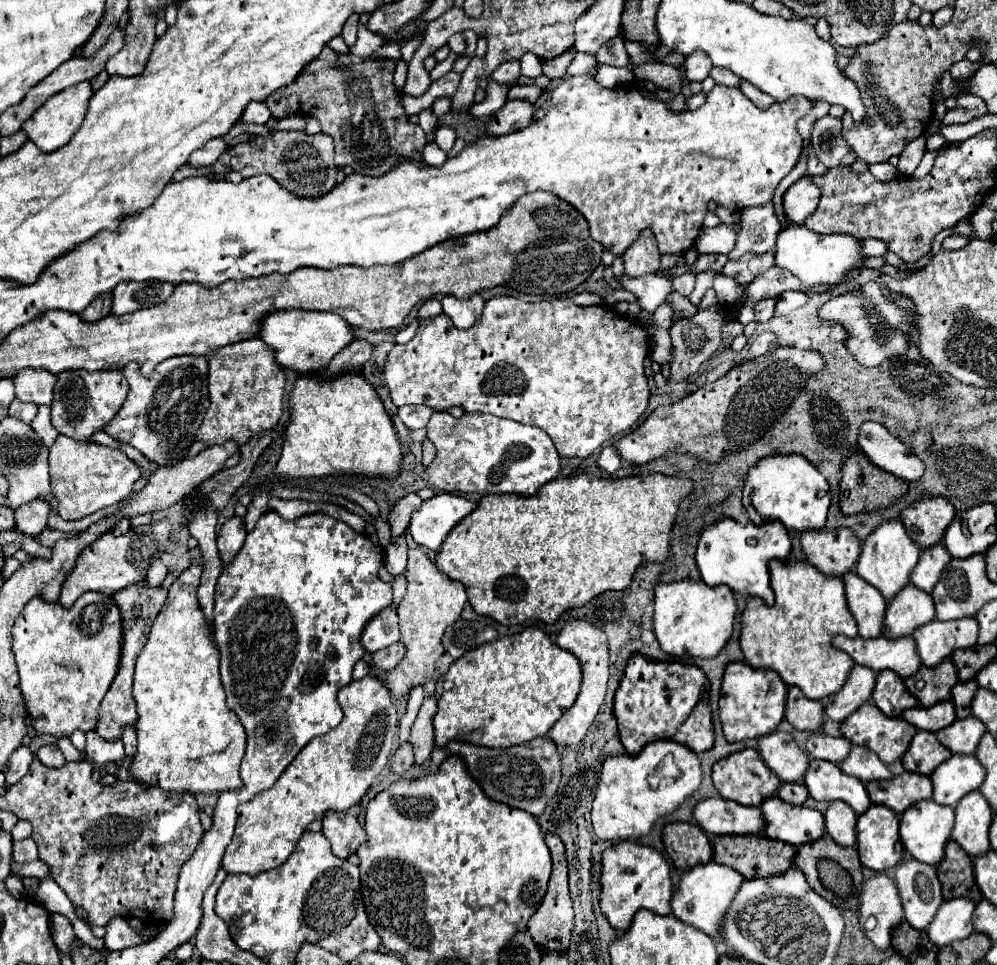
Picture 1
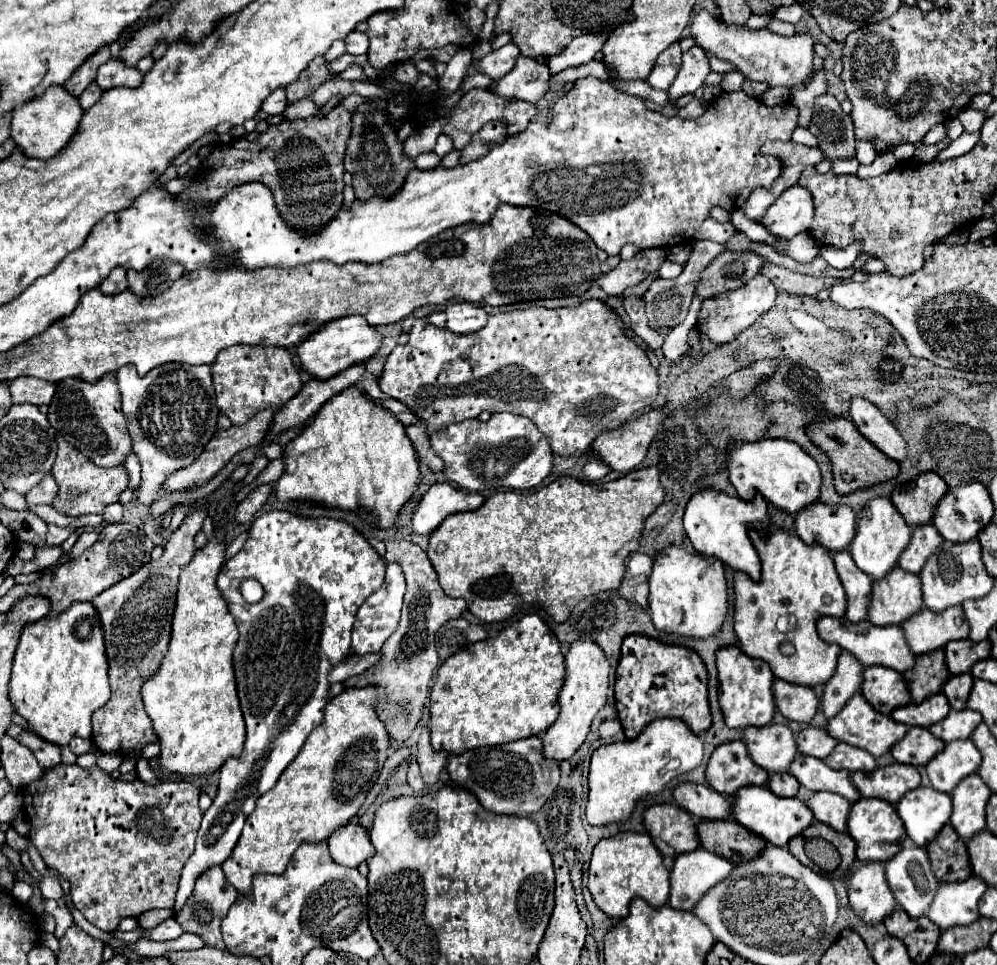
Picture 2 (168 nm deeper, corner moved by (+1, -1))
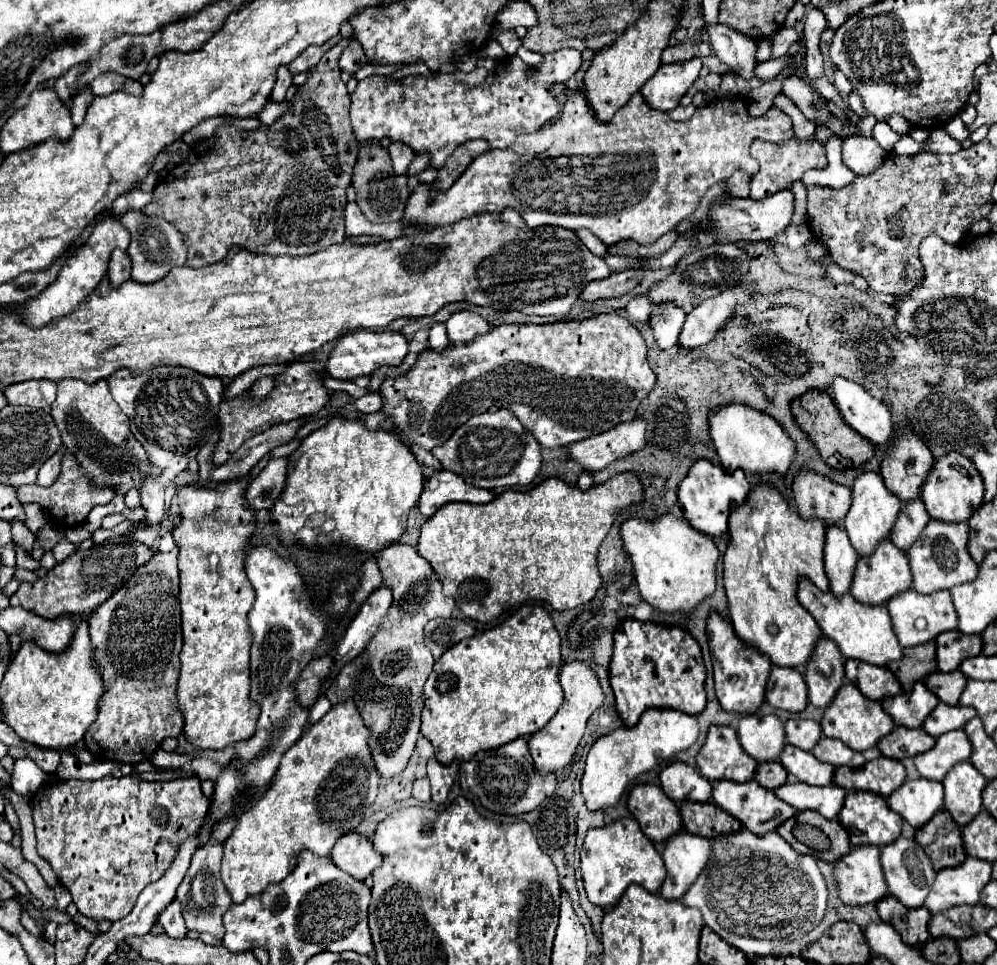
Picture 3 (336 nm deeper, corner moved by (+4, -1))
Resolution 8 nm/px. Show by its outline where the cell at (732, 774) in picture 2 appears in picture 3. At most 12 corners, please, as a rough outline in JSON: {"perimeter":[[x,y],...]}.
{"perimeter":[[712,725],[696,757],[710,781],[746,783],[758,761],[736,731]]}

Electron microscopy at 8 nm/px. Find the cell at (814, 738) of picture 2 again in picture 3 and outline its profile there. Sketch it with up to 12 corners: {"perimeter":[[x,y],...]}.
{"perimeter":[[808,719],[786,721],[790,745],[812,751],[822,727]]}

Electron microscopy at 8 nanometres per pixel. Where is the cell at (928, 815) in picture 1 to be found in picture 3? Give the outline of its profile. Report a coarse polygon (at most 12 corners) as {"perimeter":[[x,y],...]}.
{"perimeter":[[906,781],[888,805],[914,829],[944,809],[944,787]]}

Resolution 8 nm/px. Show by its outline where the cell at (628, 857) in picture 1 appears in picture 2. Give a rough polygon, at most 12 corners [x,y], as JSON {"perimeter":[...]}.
{"perimeter":[[647,833],[601,839],[589,865],[597,907],[665,905],[669,871]]}

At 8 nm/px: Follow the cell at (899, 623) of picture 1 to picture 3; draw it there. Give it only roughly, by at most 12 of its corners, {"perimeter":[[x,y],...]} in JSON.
{"perimeter":[[884,541],[858,559],[852,597],[886,605],[912,589],[908,557]]}

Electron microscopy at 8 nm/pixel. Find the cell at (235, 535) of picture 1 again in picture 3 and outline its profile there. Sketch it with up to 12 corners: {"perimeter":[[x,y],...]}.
{"perimeter":[[270,459],[246,489],[248,509],[270,509],[286,459]]}

